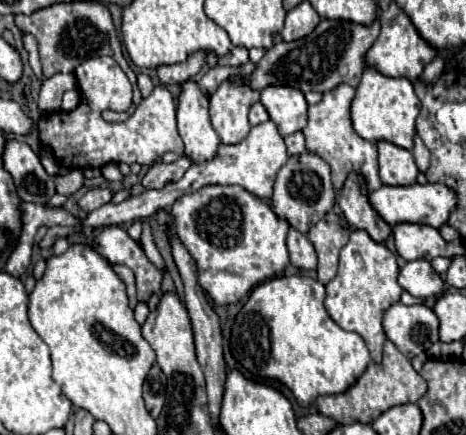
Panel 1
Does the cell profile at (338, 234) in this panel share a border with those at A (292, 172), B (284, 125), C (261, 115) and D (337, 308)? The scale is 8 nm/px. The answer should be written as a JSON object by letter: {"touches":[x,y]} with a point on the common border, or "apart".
{"A":{"touches":[320,218]},"B":"apart","C":"apart","D":{"touches":[338,256]}}

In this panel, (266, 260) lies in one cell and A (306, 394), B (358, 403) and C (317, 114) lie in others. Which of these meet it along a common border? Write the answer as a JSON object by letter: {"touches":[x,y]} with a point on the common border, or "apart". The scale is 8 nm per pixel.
{"A":{"touches":[259,283]},"B":"apart","C":"apart"}

